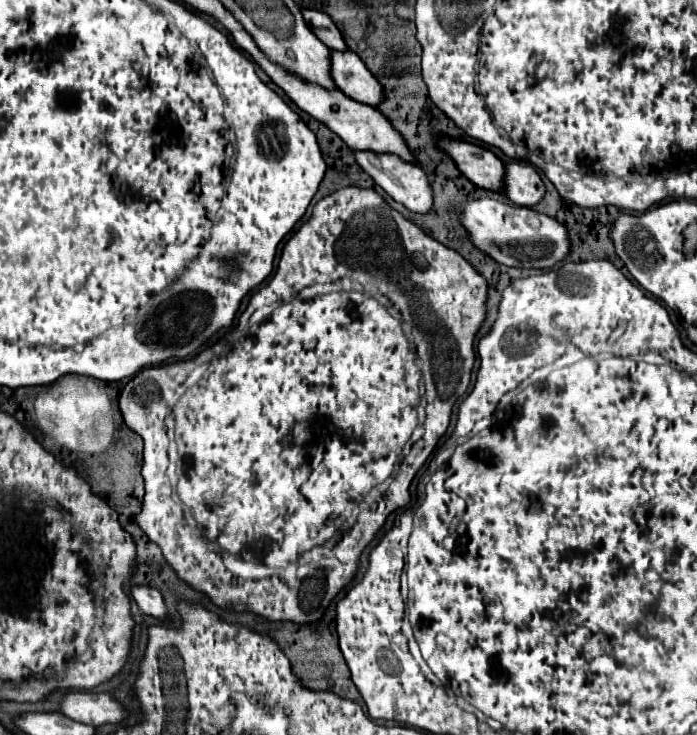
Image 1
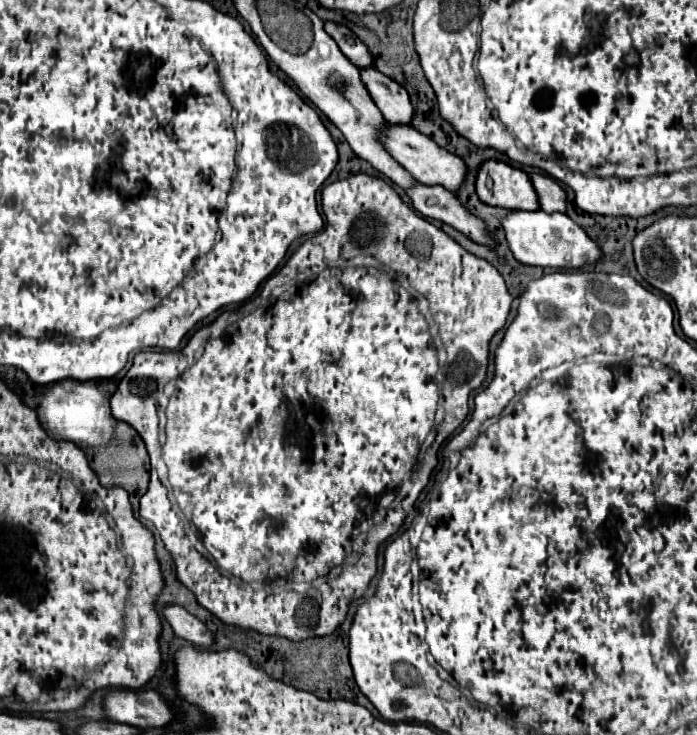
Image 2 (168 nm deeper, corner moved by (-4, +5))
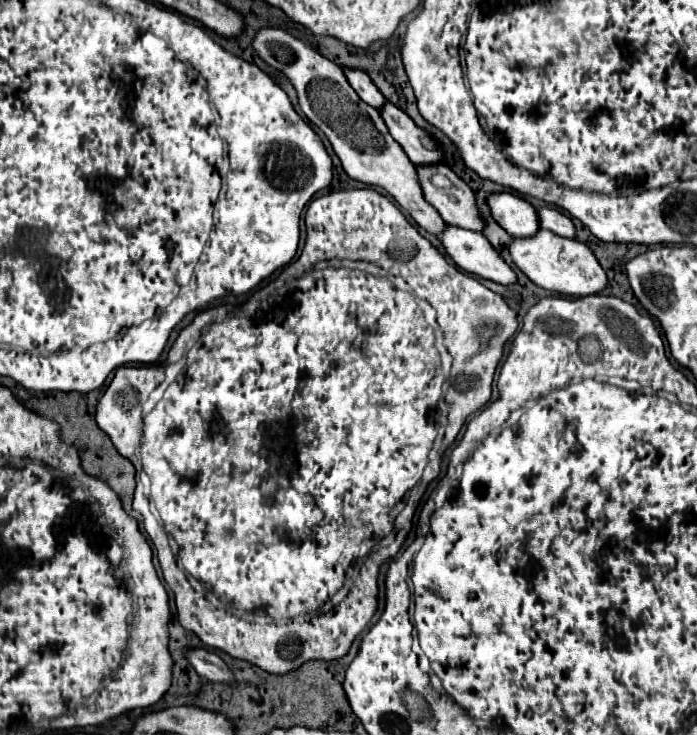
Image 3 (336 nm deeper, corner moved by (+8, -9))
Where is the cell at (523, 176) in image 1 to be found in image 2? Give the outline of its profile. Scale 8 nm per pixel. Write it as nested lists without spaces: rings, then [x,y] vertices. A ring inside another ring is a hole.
[[[533,174],[531,180],[533,180],[533,186],[537,190],[539,204],[541,204],[541,208],[545,212],[565,212],[567,194],[553,178],[541,176],[541,174]]]

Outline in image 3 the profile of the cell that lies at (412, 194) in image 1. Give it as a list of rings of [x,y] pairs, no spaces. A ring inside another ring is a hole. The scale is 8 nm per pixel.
[[[449,224],[443,228],[441,234],[437,234],[437,238],[461,270],[499,282],[503,286],[517,280],[515,272],[503,262],[499,252],[481,232],[471,232]]]

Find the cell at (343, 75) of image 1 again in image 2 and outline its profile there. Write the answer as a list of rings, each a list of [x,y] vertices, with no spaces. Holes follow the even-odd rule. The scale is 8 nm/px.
[[[361,70],[363,84],[367,86],[373,102],[381,110],[381,114],[391,122],[391,124],[403,124],[411,126],[415,110],[411,106],[409,94],[403,86],[399,86],[395,80],[387,78],[379,70]]]

